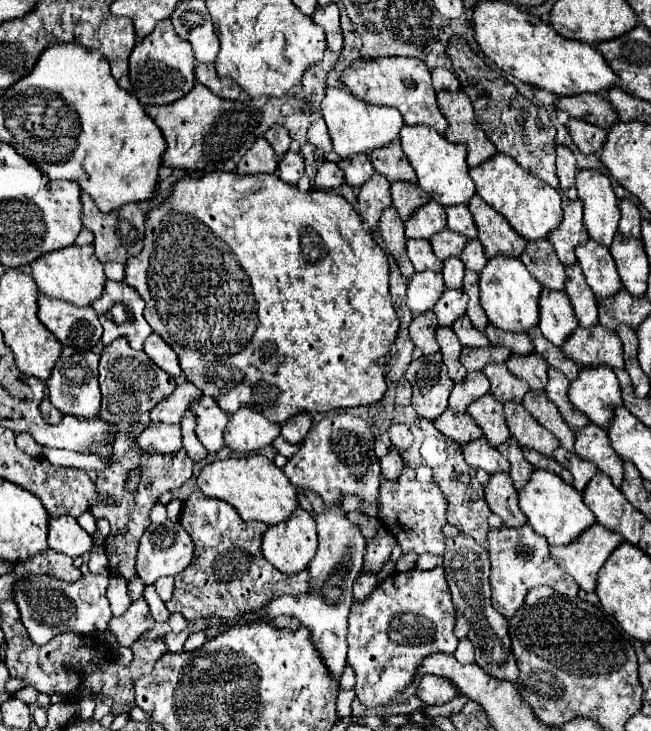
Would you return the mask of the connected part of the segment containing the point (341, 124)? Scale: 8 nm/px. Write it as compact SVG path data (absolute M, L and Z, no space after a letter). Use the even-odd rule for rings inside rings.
M326 87L320 109L328 125L332 147L340 157L350 157L356 153L370 153L372 149L384 147L386 143L398 139L398 133L404 123L396 109L384 107L384 105L368 105L360 101L358 97L354 97L350 91L336 89L336 87Z

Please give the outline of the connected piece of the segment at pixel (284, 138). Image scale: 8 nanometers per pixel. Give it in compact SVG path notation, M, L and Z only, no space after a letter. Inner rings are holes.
M276 125L276 127L268 129L268 131L264 133L264 137L266 137L266 141L274 147L274 151L276 151L280 157L290 149L292 139L290 139L290 135L288 135L288 129L286 129L286 127Z

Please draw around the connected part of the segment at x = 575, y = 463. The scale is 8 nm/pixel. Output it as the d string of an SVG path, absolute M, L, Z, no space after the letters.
M558 447L554 451L554 459L558 463L564 463L566 465L566 469L574 477L574 487L578 491L582 491L586 487L586 483L592 479L592 475L596 473L596 465L592 465L592 461L586 461L586 459L578 457L576 453L570 453L570 451L562 449L562 447Z

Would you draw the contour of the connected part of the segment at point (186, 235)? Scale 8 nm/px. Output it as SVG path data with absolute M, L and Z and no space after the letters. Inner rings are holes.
M214 171L204 177L182 177L172 195L156 209L148 213L144 253L132 257L126 265L126 285L136 289L146 301L144 317L178 355L186 381L194 383L202 395L214 397L220 409L228 415L240 407L252 407L264 413L272 423L286 423L298 413L328 413L332 409L348 409L378 403L386 393L386 349L396 341L400 321L390 301L388 291L388 261L382 247L372 239L372 233L364 227L354 207L340 195L330 191L302 193L298 187L280 181L278 175L238 175Z

